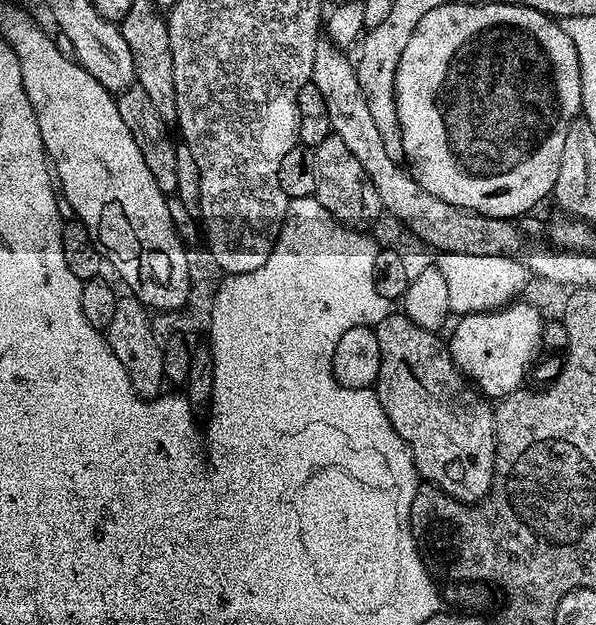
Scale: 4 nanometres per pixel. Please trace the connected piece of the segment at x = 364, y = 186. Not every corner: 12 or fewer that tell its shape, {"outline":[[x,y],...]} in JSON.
{"outline":[[335,135],[315,146],[314,196],[341,225],[382,217],[374,183]]}

